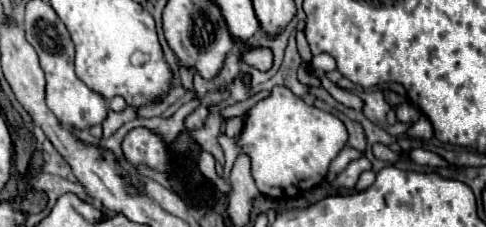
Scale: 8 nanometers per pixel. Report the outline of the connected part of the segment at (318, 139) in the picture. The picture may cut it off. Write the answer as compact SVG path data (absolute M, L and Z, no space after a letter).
M272 87L270 95L258 101L248 113L238 137L240 151L250 157L250 173L262 195L272 199L296 197L322 183L328 165L344 149L348 131L332 113L304 103L288 87Z

